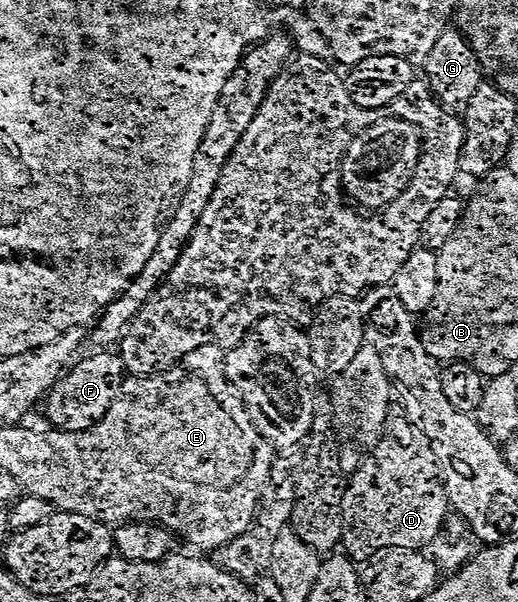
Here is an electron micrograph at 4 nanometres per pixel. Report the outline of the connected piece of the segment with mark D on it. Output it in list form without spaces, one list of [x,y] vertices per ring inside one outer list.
[[[381,437],[374,442],[371,454],[364,456],[360,460],[358,469],[350,474],[349,480],[346,482],[343,491],[343,539],[341,542],[342,548],[345,550],[346,556],[350,557],[356,563],[367,563],[372,559],[380,556],[384,551],[420,551],[425,548],[427,544],[432,543],[433,539],[444,532],[449,516],[449,506],[447,503],[447,492],[443,486],[443,479],[439,472],[439,464],[437,459],[431,461],[431,454],[433,454],[433,447],[427,449],[427,453],[399,453],[399,445],[391,445],[391,438],[386,437],[387,441]]]

